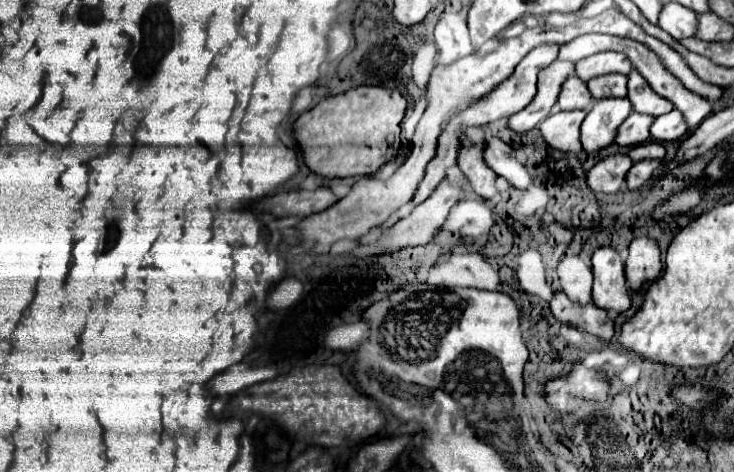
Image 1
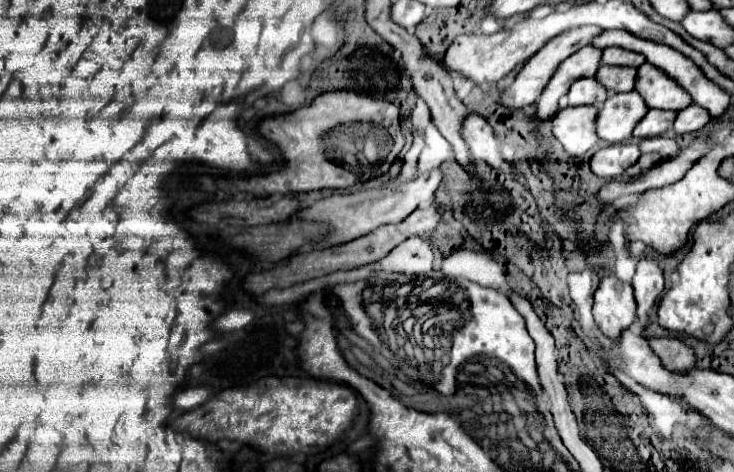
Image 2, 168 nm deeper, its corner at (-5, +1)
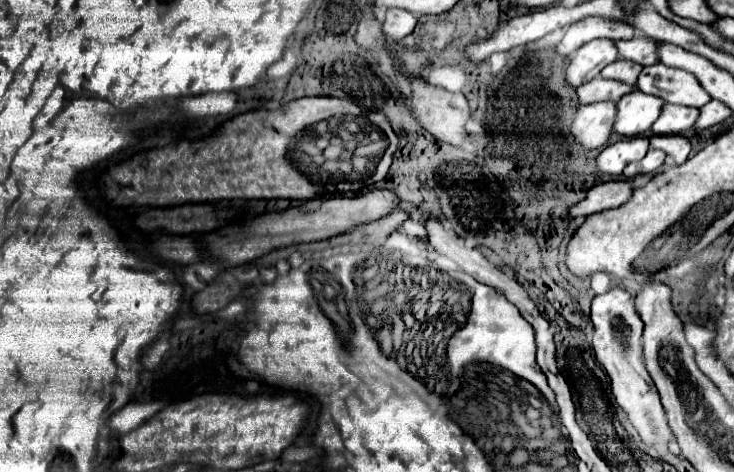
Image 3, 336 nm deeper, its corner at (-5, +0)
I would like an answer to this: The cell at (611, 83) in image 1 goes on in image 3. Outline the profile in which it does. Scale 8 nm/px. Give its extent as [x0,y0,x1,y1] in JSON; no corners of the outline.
[601,59,643,85]

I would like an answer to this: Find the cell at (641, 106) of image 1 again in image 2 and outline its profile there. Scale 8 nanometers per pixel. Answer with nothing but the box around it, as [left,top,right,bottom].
[635,62,691,112]

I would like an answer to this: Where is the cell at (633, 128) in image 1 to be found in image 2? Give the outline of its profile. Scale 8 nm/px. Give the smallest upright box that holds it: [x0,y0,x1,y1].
[633,108,675,138]

